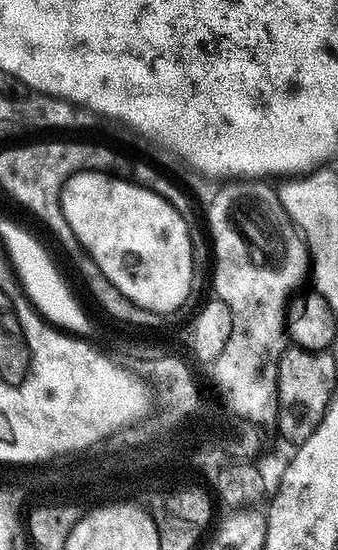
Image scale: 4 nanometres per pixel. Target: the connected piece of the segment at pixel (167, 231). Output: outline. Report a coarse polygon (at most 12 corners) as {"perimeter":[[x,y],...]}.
{"perimeter":[[77,172],[62,213],[148,313],[194,284],[191,225],[148,186]]}

